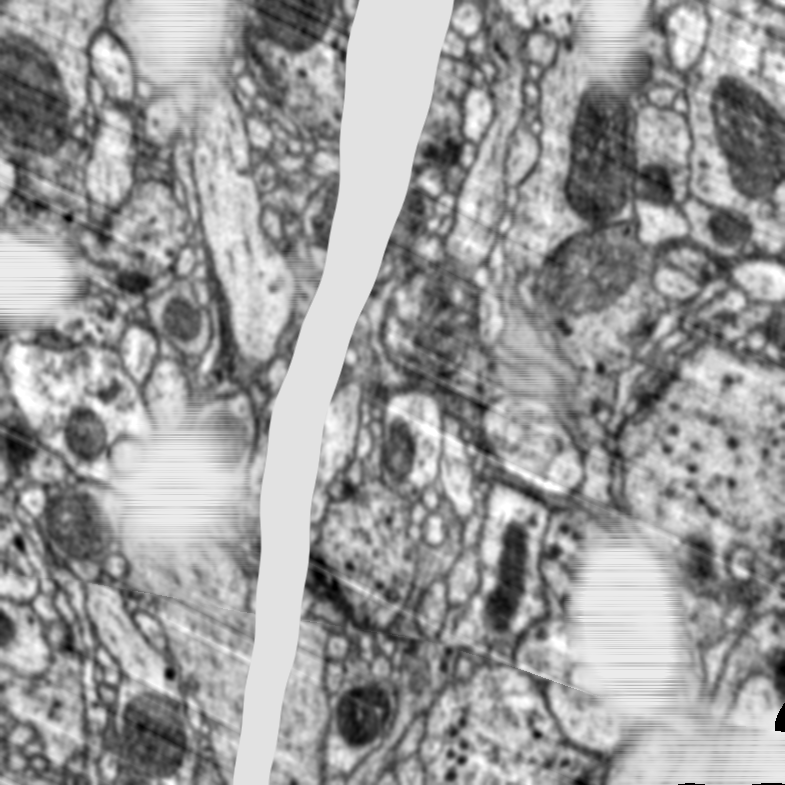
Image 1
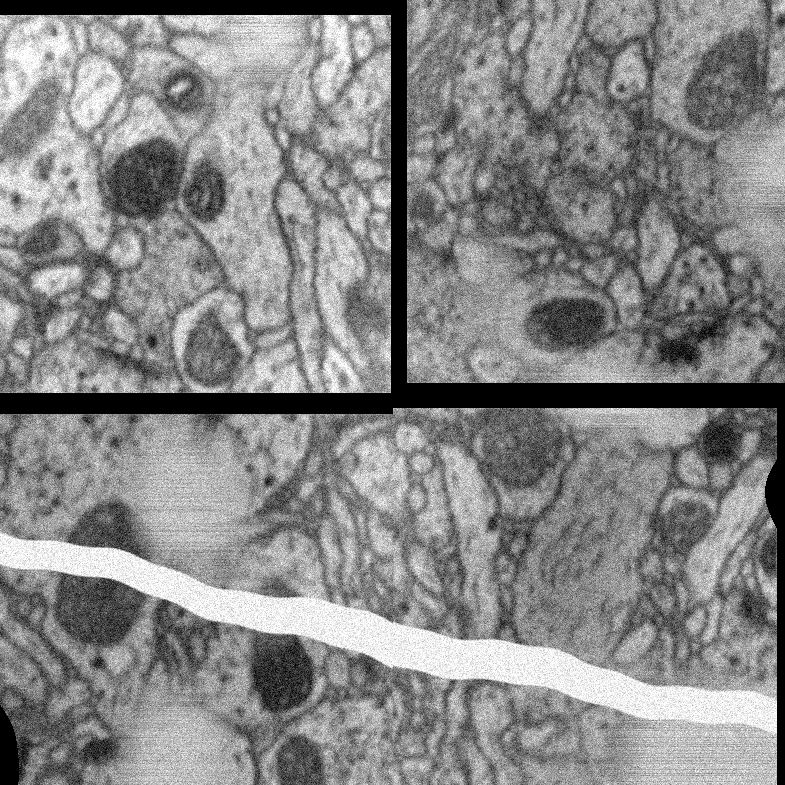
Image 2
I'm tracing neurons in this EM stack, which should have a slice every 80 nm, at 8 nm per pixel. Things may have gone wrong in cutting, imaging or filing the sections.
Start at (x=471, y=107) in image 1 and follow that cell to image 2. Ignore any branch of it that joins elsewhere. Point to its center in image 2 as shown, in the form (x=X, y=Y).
(x=330, y=75)

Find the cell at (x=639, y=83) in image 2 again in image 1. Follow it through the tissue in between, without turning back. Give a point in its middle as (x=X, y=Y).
(x=112, y=66)

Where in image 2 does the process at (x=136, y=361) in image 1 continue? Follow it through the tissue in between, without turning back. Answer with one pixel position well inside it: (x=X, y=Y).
(x=623, y=286)

